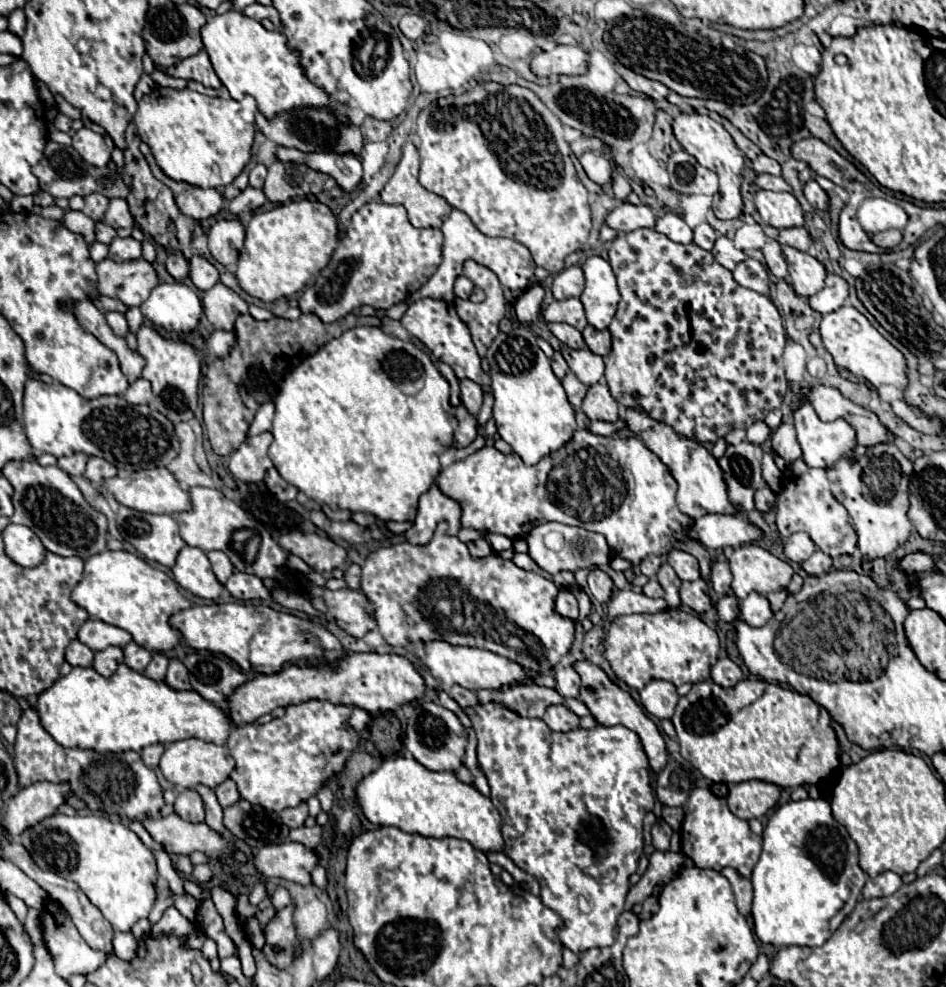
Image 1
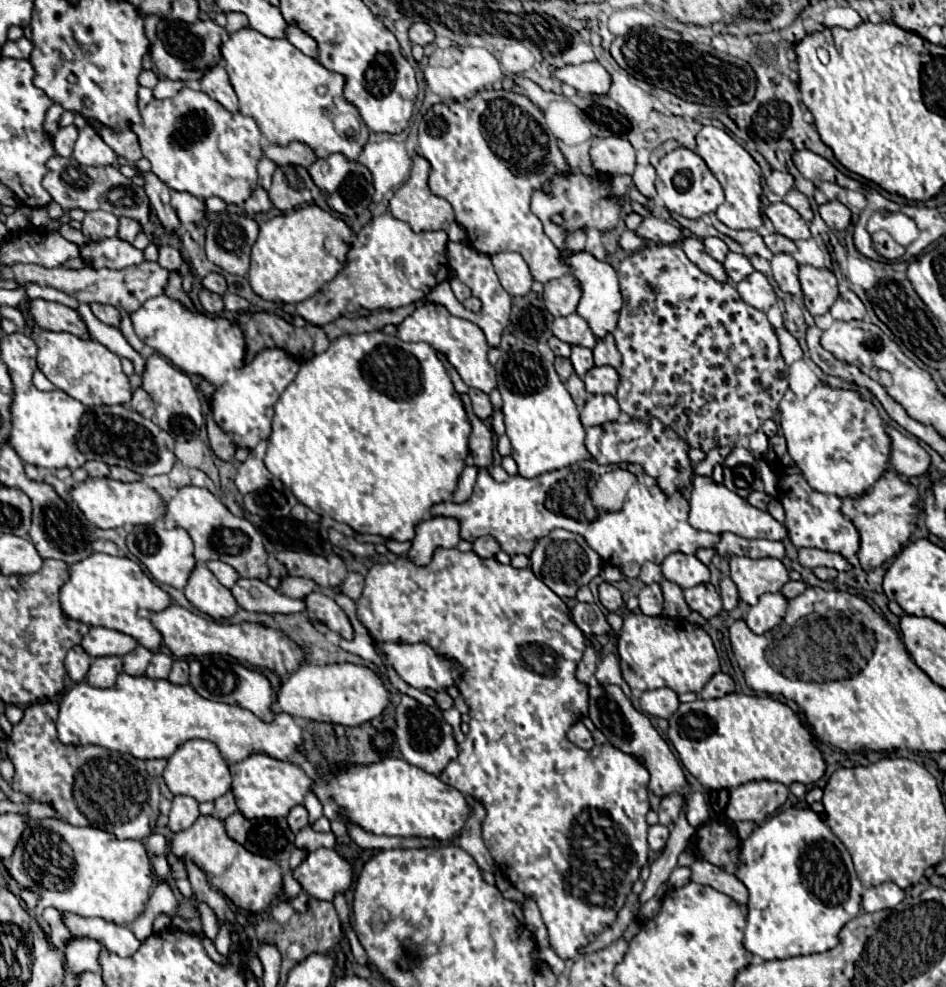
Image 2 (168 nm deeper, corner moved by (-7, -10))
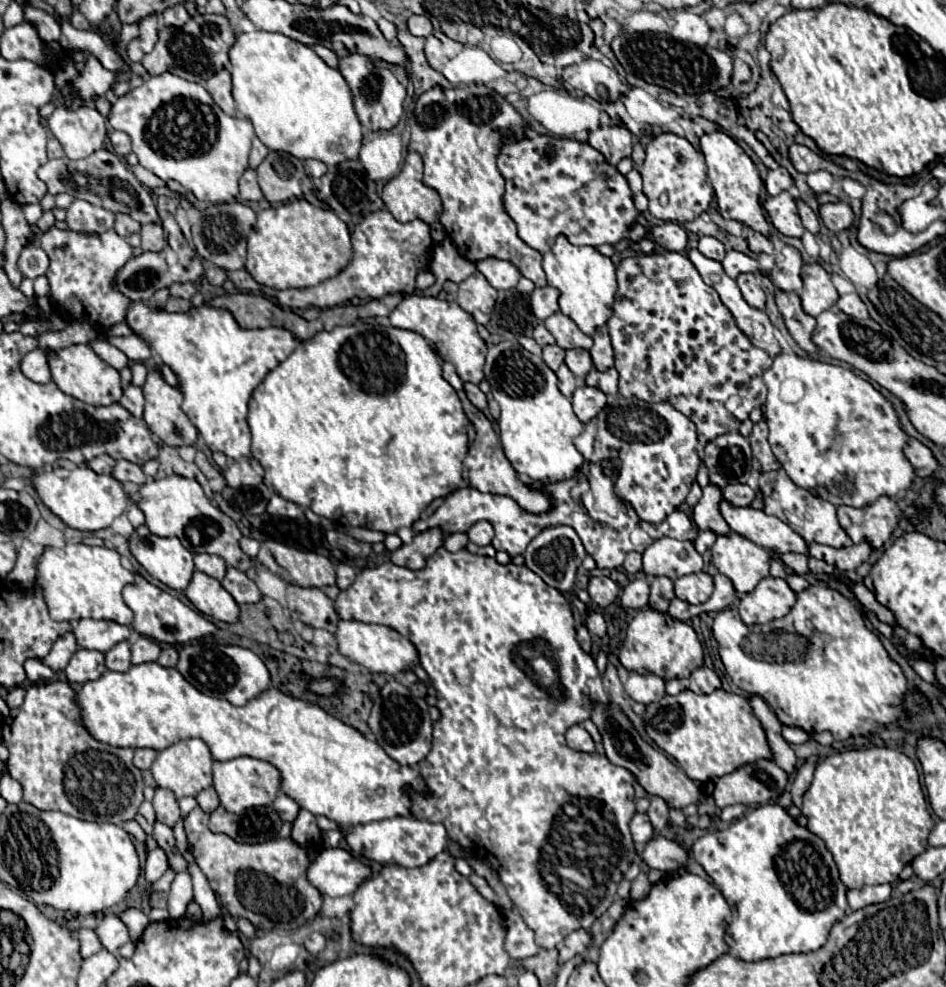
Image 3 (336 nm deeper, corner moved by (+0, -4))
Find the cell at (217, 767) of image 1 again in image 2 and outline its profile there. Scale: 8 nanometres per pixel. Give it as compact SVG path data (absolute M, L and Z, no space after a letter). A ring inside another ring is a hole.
M190 739L186 741L170 759L168 765L164 769L164 781L168 785L168 789L174 795L190 795L194 797L198 803L202 801L214 801L220 795L226 795L230 791L230 771L228 771L228 763L222 759L218 747L212 741L204 741L204 739Z

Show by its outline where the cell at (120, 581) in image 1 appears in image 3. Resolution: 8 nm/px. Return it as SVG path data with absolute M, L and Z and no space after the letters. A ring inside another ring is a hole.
M65 545L61 549L47 547L37 565L37 583L43 587L43 597L49 607L49 613L55 621L79 621L83 617L91 619L109 619L121 625L133 623L133 611L125 605L121 591L125 585L135 581L135 573L121 565L121 555L115 549L107 547L89 547L89 545Z

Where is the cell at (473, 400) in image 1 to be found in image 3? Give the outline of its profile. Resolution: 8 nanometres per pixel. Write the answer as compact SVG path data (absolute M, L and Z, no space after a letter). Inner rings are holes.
M465 383L465 393L467 393L469 401L471 401L477 409L481 409L481 411L487 409L487 397L481 393L481 389L479 389L477 385L473 385L473 383Z

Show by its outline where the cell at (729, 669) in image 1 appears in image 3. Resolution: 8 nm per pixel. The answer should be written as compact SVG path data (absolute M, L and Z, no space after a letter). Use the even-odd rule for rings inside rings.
M701 667L701 669L693 671L691 677L689 677L689 681L691 681L689 689L693 693L711 693L711 691L715 691L715 689L721 687L719 675L713 669L707 669L707 667Z

